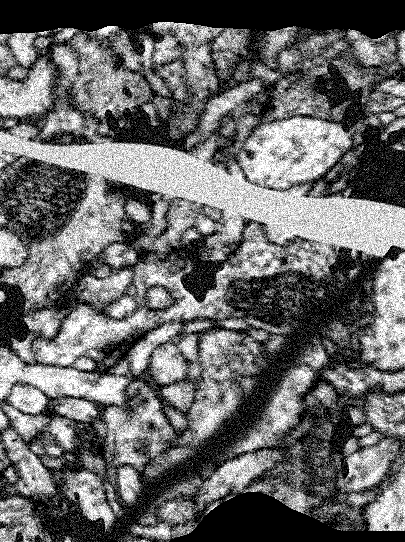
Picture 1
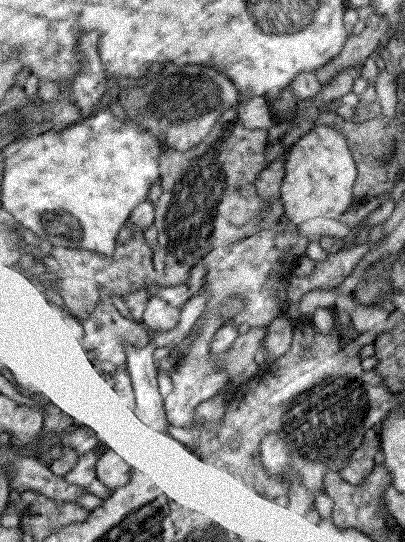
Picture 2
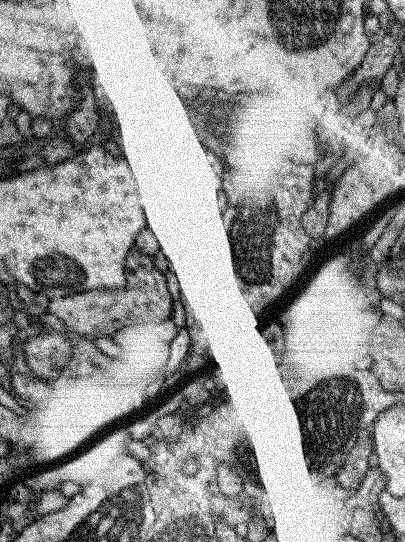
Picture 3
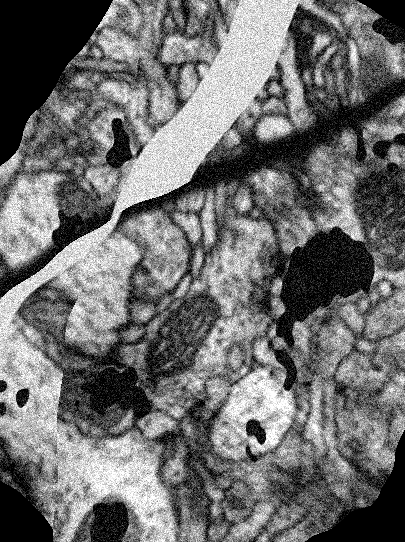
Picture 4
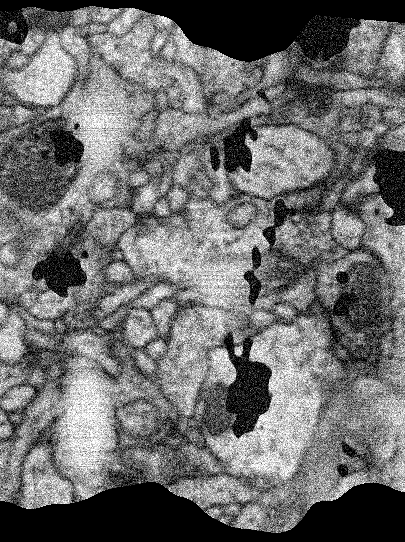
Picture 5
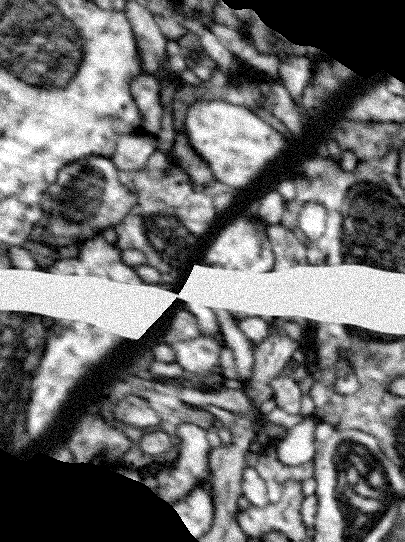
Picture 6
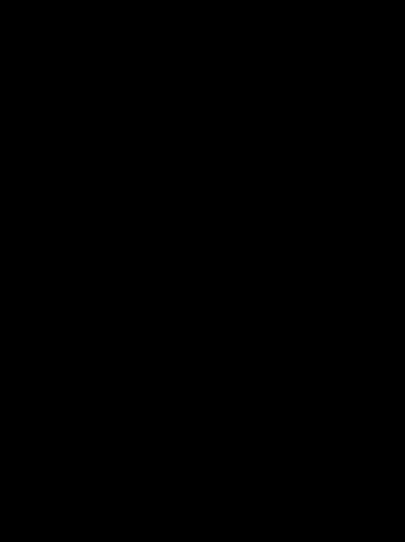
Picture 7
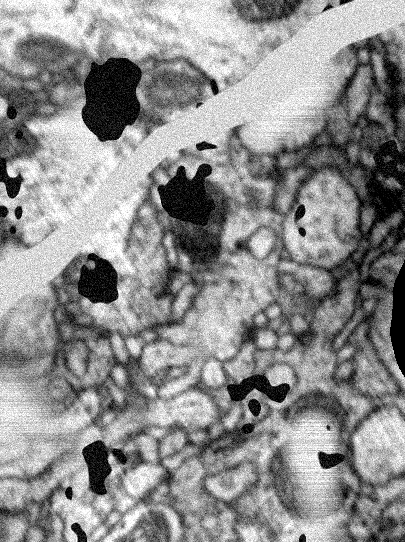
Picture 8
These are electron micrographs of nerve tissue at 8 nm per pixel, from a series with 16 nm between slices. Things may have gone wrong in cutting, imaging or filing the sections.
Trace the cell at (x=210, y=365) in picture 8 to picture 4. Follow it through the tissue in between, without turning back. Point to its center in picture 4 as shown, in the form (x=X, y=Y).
(x=242, y=202)

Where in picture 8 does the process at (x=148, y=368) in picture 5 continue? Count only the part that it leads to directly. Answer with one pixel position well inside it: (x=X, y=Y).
(x=134, y=345)

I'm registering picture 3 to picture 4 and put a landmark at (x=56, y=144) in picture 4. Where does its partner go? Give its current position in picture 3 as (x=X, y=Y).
(x=10, y=306)

